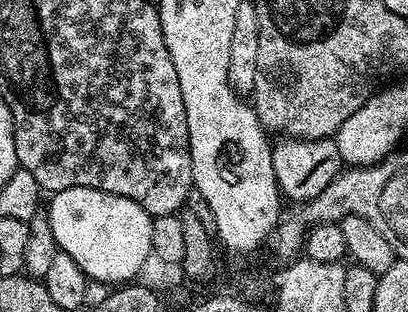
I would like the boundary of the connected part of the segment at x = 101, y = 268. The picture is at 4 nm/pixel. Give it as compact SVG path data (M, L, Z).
M72 187L48 196L47 214L59 250L67 253L90 280L113 283L109 285L128 284L140 276L137 274L141 266L153 255L151 225L154 216L127 197L90 187Z

